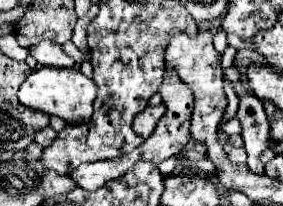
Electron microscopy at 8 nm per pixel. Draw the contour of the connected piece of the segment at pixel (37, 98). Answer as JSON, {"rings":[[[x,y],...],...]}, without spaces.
{"rings":[[[39,67],[31,71],[31,75],[23,81],[19,89],[19,101],[29,109],[43,111],[47,115],[61,117],[69,125],[83,125],[93,115],[93,101],[97,95],[95,81],[85,77],[79,69],[55,69],[55,67]]]}

